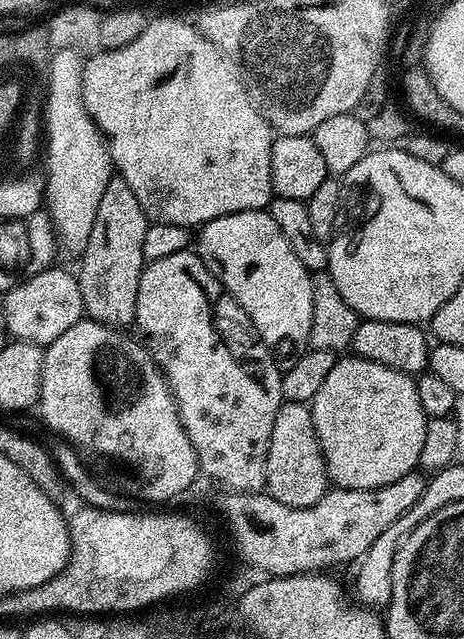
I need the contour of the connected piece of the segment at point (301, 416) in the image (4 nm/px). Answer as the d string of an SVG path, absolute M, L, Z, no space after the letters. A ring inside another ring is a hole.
M284 401L274 419L274 431L270 431L270 447L266 455L266 492L278 499L278 503L286 503L286 507L314 507L329 488L326 463L320 450L318 435L314 431L311 408L299 401Z

